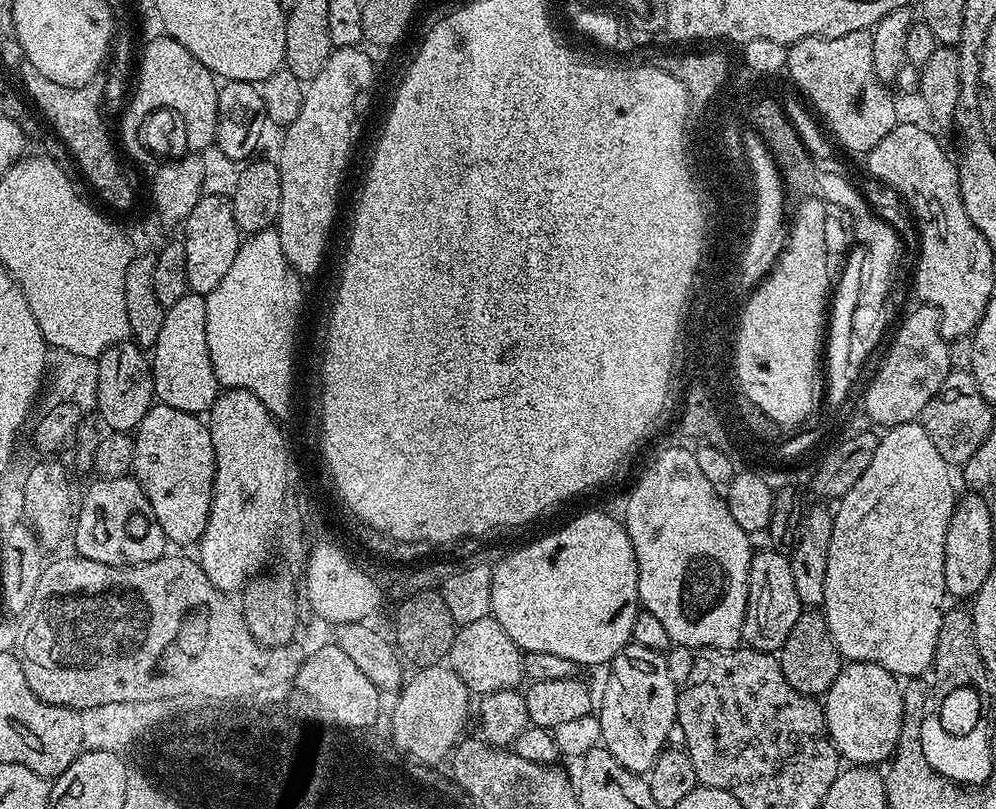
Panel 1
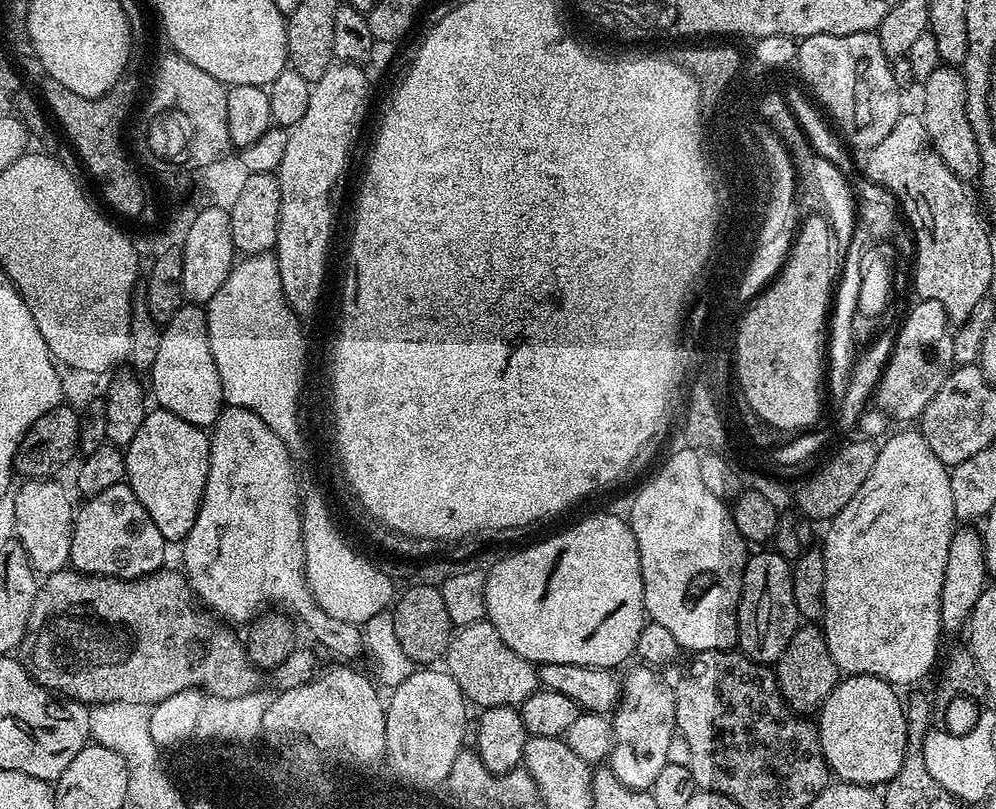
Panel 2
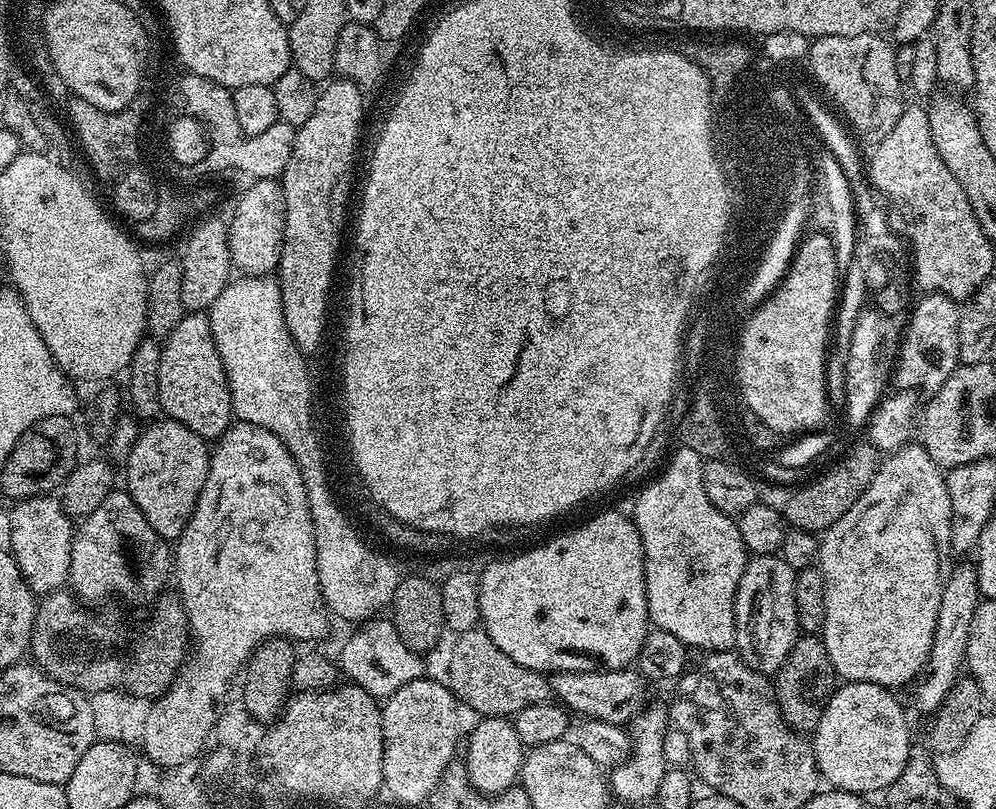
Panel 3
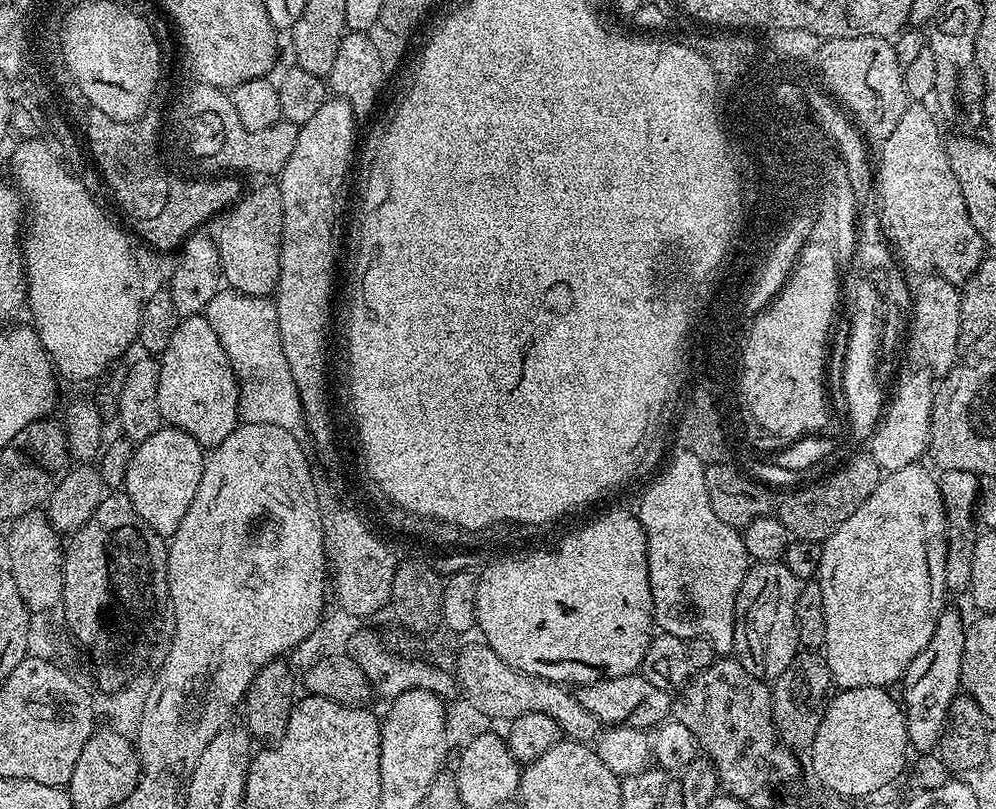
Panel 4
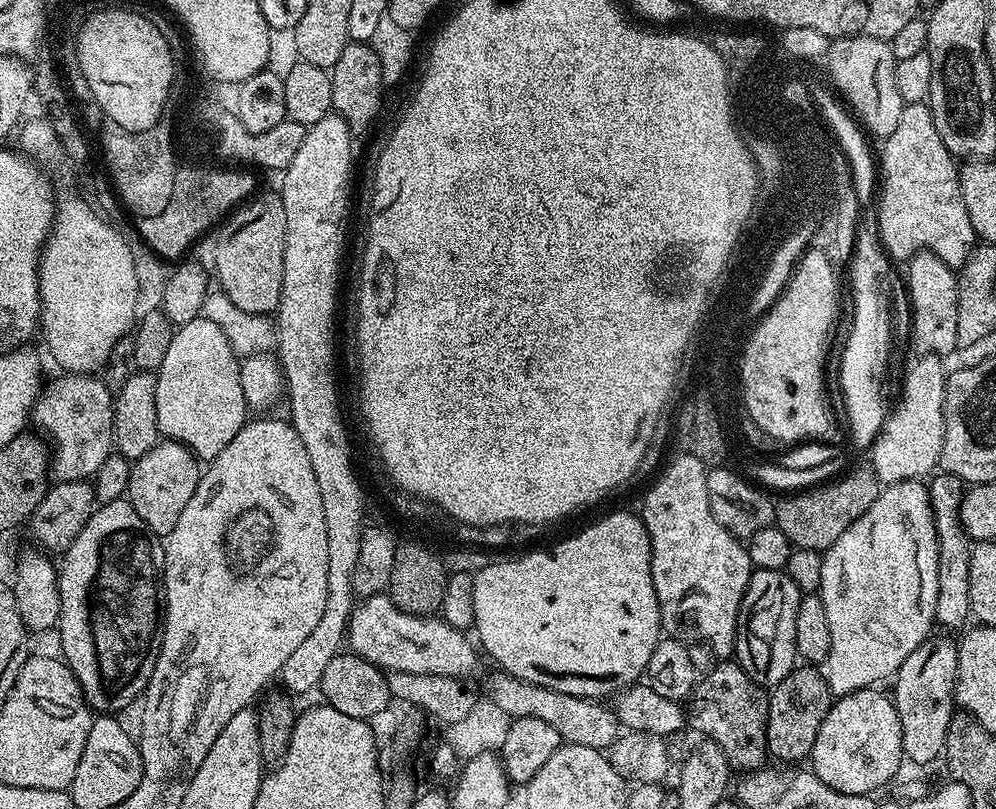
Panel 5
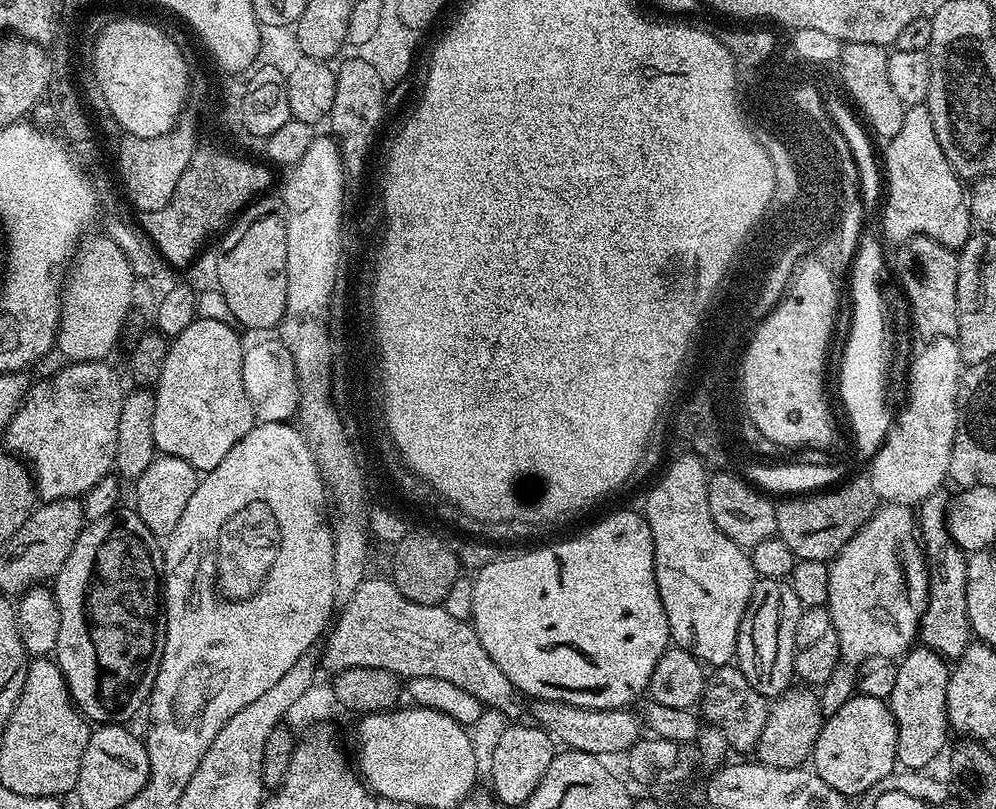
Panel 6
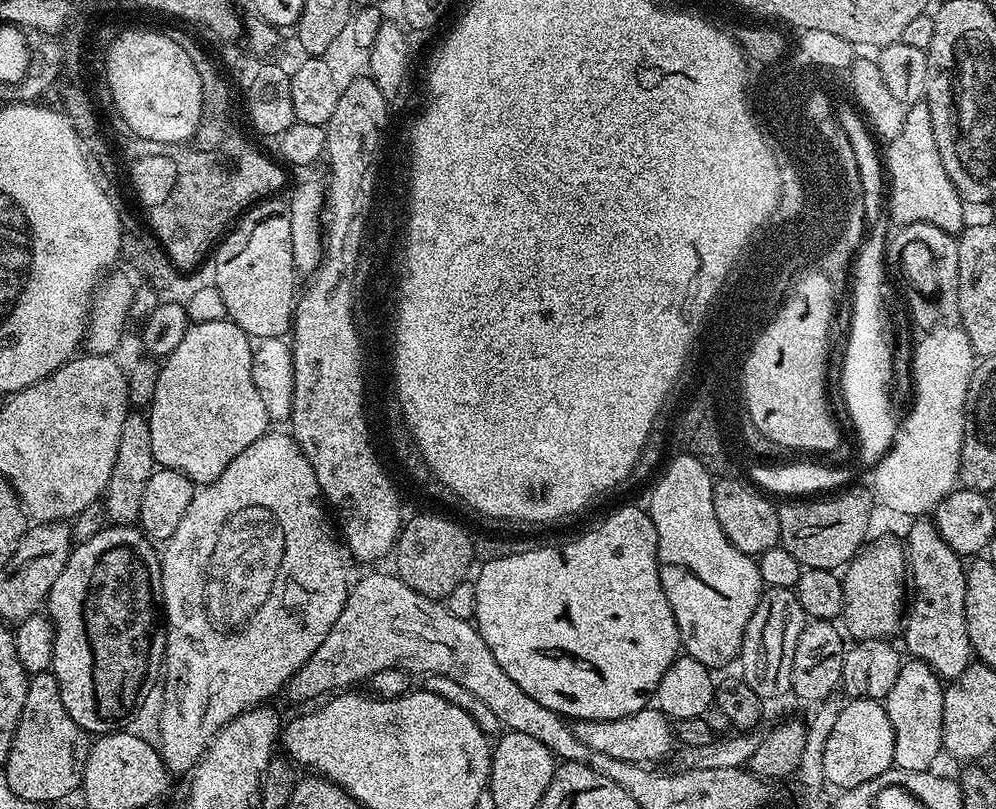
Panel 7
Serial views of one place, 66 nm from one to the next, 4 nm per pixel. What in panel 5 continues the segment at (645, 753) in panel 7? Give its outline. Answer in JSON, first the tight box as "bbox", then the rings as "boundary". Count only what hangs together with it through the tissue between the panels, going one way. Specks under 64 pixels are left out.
{"bbox":[485,671,622,750],"boundary":[[[493,671],[493,676],[485,682],[488,691],[486,700],[494,703],[512,718],[538,718],[554,726],[558,730],[561,741],[574,746],[590,746],[601,750],[608,750],[622,732],[616,713],[607,703],[600,700],[588,700],[585,696],[562,694],[525,680],[514,678],[508,672]]]}

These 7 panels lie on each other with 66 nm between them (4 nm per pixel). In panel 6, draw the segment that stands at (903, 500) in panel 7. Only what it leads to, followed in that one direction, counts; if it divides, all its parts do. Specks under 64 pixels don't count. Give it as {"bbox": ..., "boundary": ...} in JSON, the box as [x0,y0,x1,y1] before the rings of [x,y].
{"bbox":[866,336,962,505],"boundary":[[[937,336],[927,342],[929,344],[920,353],[917,351],[910,360],[906,377],[908,405],[897,416],[895,413],[882,446],[871,457],[869,464],[872,465],[866,469],[866,475],[881,501],[890,504],[919,505],[920,501],[934,494],[934,490],[938,490],[949,479],[950,450],[954,446],[957,426],[956,396],[960,393],[962,375],[960,346],[951,336]]]}

